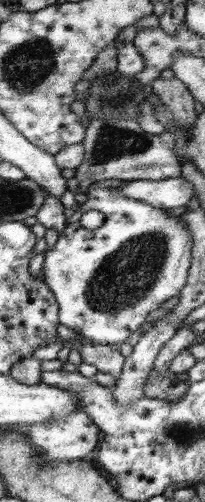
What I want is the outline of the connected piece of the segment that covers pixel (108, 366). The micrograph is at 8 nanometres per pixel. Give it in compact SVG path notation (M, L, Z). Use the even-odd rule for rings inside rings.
M86 341L86 344L65 342L65 346L77 348L82 362L94 364L97 370L106 374L110 373L117 381L125 361L124 356L120 353L120 348L110 344L94 344L91 341Z

